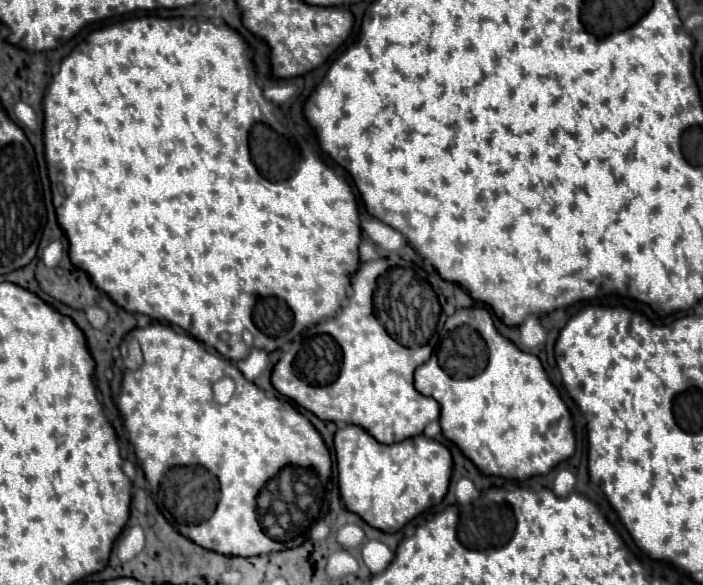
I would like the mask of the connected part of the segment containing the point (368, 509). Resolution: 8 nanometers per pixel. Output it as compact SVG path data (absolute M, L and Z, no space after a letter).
M349 424L335 434L339 468L339 490L347 510L359 514L367 524L395 532L411 522L425 508L439 504L449 488L453 456L451 450L425 434L397 444L381 444L361 426Z

